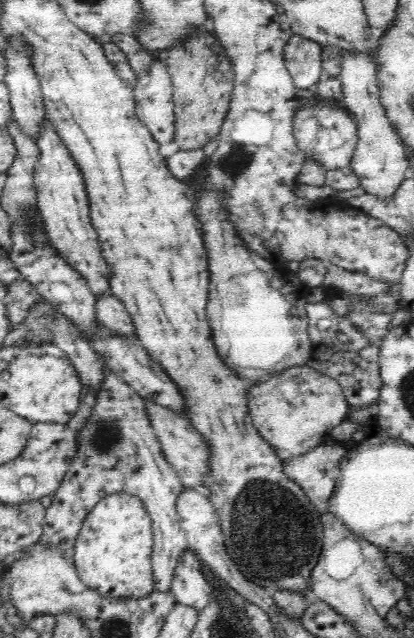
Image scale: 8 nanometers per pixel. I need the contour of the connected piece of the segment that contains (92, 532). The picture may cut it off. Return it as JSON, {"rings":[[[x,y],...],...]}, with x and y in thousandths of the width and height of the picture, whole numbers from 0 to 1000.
{"rings":[[[290,771],[254,777],[196,824],[181,875],[196,911],[246,934],[336,939],[372,926],[367,815],[341,782]]]}

